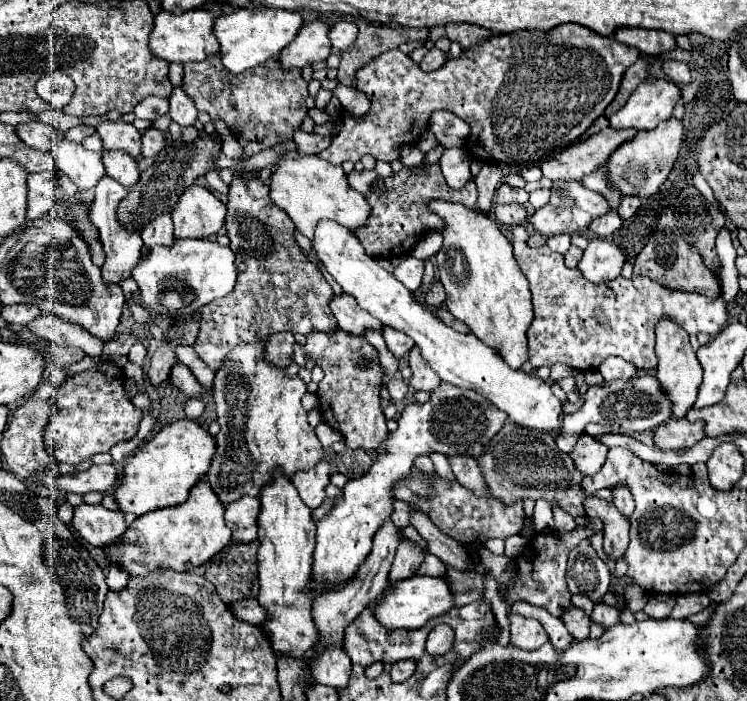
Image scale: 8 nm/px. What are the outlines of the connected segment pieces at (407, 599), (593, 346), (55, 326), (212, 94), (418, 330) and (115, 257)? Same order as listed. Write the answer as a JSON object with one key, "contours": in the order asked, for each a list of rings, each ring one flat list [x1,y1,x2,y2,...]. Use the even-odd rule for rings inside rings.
{"contours":[[[409,577,403,581,395,581,383,595,383,601,377,601,373,605,375,619,383,623,387,629,419,629,429,619,439,617,447,613,453,607,453,595,449,591,449,585,439,577]],[[525,225,509,231,515,259,531,283,535,319,529,327,529,361,533,367,565,363,577,371,597,369,607,357,617,355,637,369,651,371,657,367,655,325,663,315,677,321,689,335,707,333,715,337,727,325,729,311,723,297,705,297,699,293,671,291,647,277,617,277,609,283,593,285,579,269,565,267,563,255,553,253,547,245,533,249,527,245]],[[41,313,39,317,35,317,35,321,27,323,27,327,33,335,43,337,59,347,79,347,91,357,99,357,103,353,103,343,99,343,97,337,93,337,79,325,61,321,51,313]],[[215,53,201,63,185,63,183,89,195,99,199,111,207,111,211,119,223,119,231,131,237,129,245,159,291,139,293,131,301,127,301,121,307,115,305,97,309,91,307,81,301,77,301,69,285,71,277,59,259,65,259,69,233,75,223,69,221,57]],[[319,221,315,227,315,237,311,239,311,247,317,259,325,265,331,277,343,287,345,293,353,295,357,303,377,317,383,325,405,331,415,345,421,349,423,357,429,361,431,369,441,377,441,381,451,383,455,387,473,389,479,395,493,401,501,411,509,415,521,427,529,429,559,429,561,405,559,399,551,393,551,385,539,377,531,377,531,373,515,371,501,361,501,357,481,343,471,333,463,335,455,329,441,323,429,311,425,311,411,295,411,291,395,279,393,273,379,267,363,249,359,239,337,221]],[[101,177,99,183,95,185,95,201,91,205,91,223,99,229,99,235,101,235,101,243,105,247,105,253,107,253,107,259,105,259,105,265,101,267,101,273,103,273,103,279,107,283,121,283,123,279,129,279,131,277,131,269,137,265,139,261,139,251,141,251,141,235,139,233,129,233,125,231,119,223,117,223,117,205,123,197,127,197,129,189,123,187,123,185,113,181,111,177]]]}

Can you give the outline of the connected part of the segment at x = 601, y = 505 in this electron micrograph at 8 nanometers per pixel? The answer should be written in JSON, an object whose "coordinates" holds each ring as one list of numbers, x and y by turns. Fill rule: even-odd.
{"coordinates":[[589,495,583,507,587,517,597,517,603,521,605,527,603,547,613,559,619,559,629,545,629,519,621,515,613,503,603,501,601,497,595,495]]}

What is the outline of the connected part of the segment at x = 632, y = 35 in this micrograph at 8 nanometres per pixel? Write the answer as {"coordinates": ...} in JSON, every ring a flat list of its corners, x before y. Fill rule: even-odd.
{"coordinates":[[617,29,613,37,619,43,639,49,643,55,661,55,675,49,675,37,661,29]]}

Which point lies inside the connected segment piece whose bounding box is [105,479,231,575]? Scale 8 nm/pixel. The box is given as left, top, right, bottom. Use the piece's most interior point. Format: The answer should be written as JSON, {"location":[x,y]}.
{"location":[186,536]}

